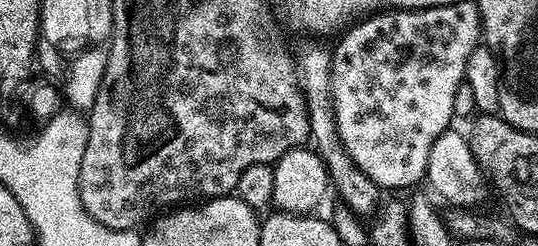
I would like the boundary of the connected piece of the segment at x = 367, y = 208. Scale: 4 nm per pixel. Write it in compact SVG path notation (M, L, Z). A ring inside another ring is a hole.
M311 44L315 45L301 50L299 58L294 58L293 61L295 76L301 82L303 98L307 104L309 127L311 128L310 144L317 156L325 163L330 184L333 186L334 192L336 189L340 199L348 205L346 208L358 218L364 219L363 217L367 216L370 218L380 208L381 190L377 183L373 183L373 179L369 179L369 175L365 175L365 171L361 171L361 167L357 167L353 163L353 159L349 159L349 155L337 135L337 123L331 102L331 55L326 48L323 50L319 46L322 44Z

